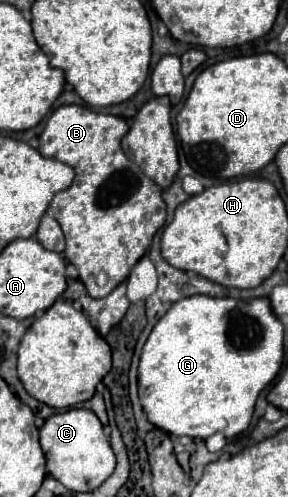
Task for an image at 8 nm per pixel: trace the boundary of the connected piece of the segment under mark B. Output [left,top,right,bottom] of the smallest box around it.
[39,105,167,297]

